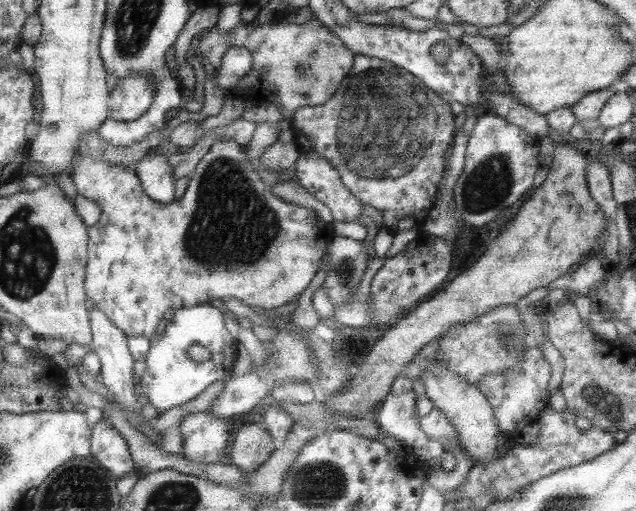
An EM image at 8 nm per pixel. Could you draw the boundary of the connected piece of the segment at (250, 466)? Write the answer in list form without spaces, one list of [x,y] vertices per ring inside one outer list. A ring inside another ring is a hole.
[[[243,424],[230,453],[229,461],[247,473],[254,473],[278,449],[274,435],[263,424]]]

